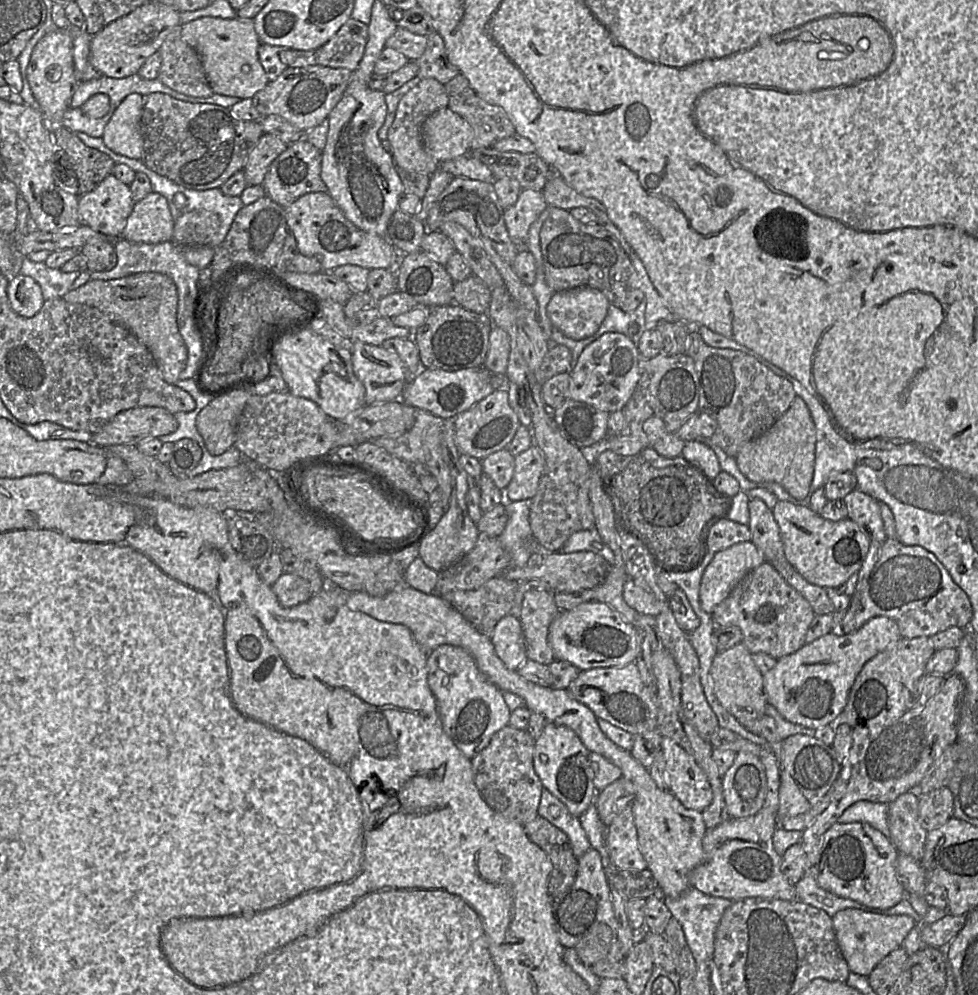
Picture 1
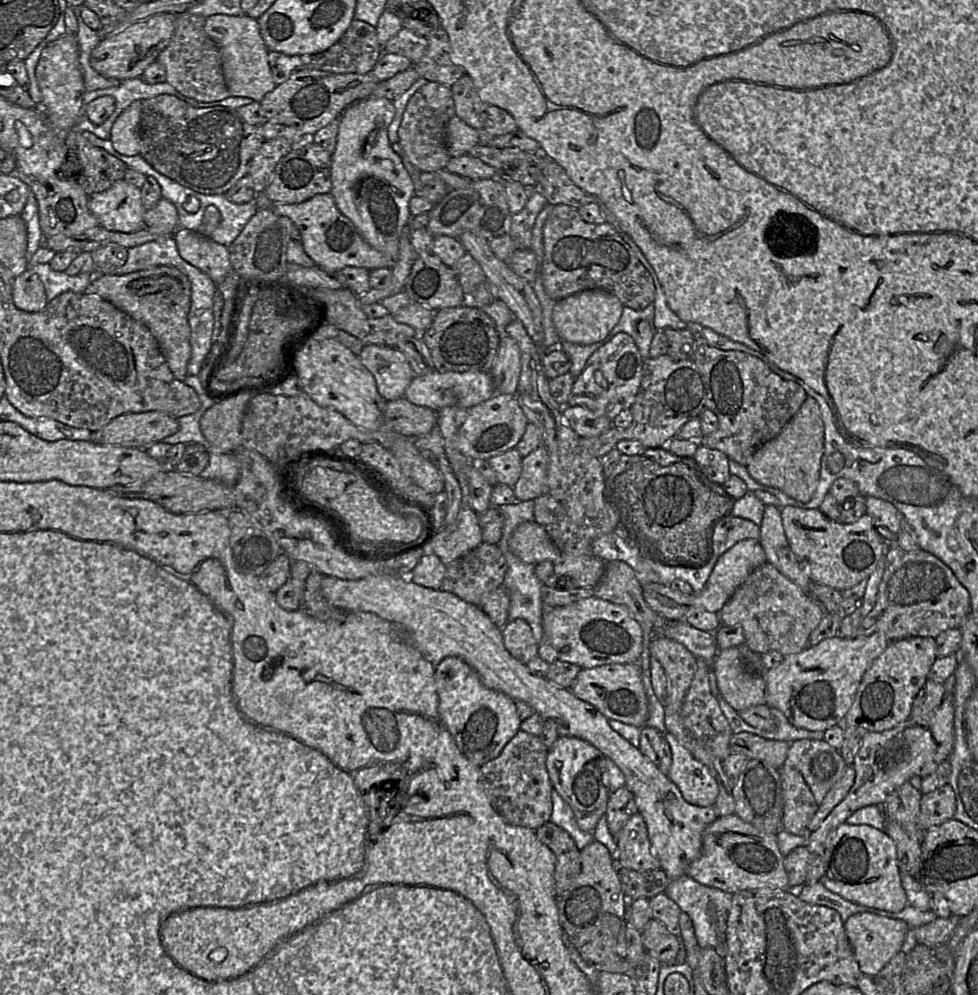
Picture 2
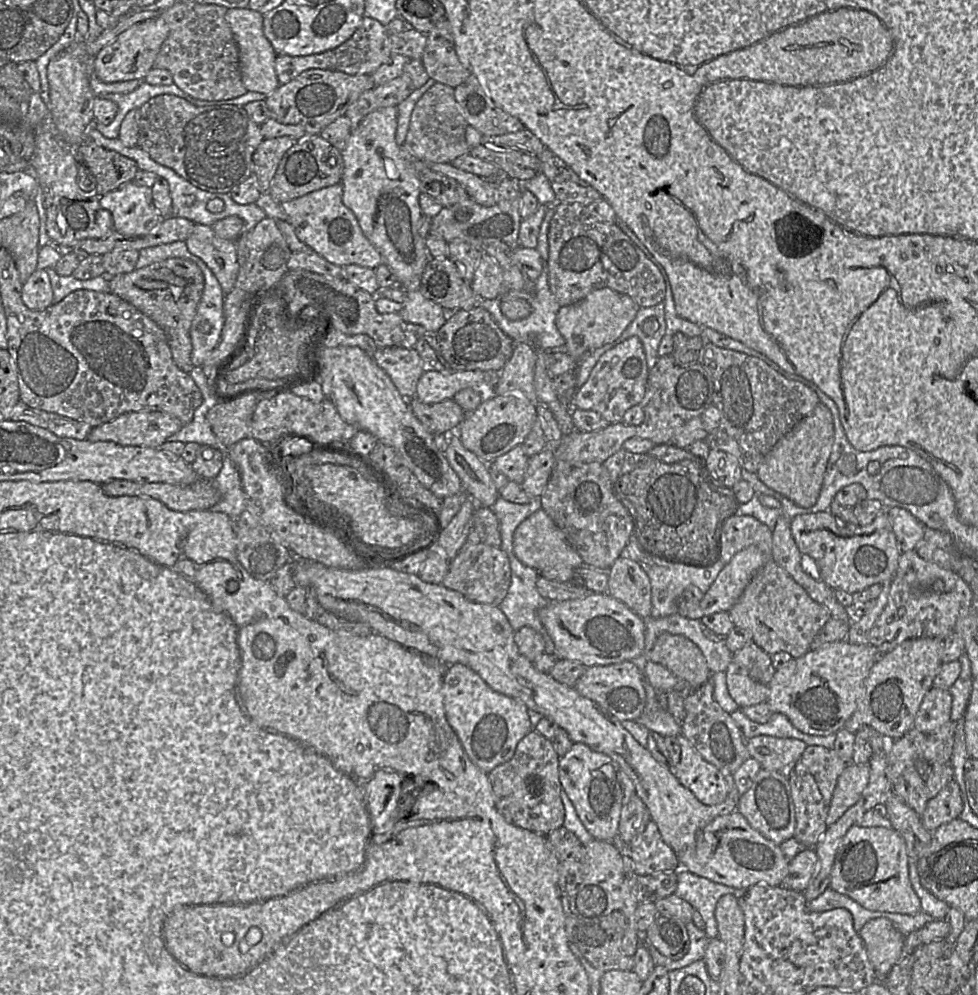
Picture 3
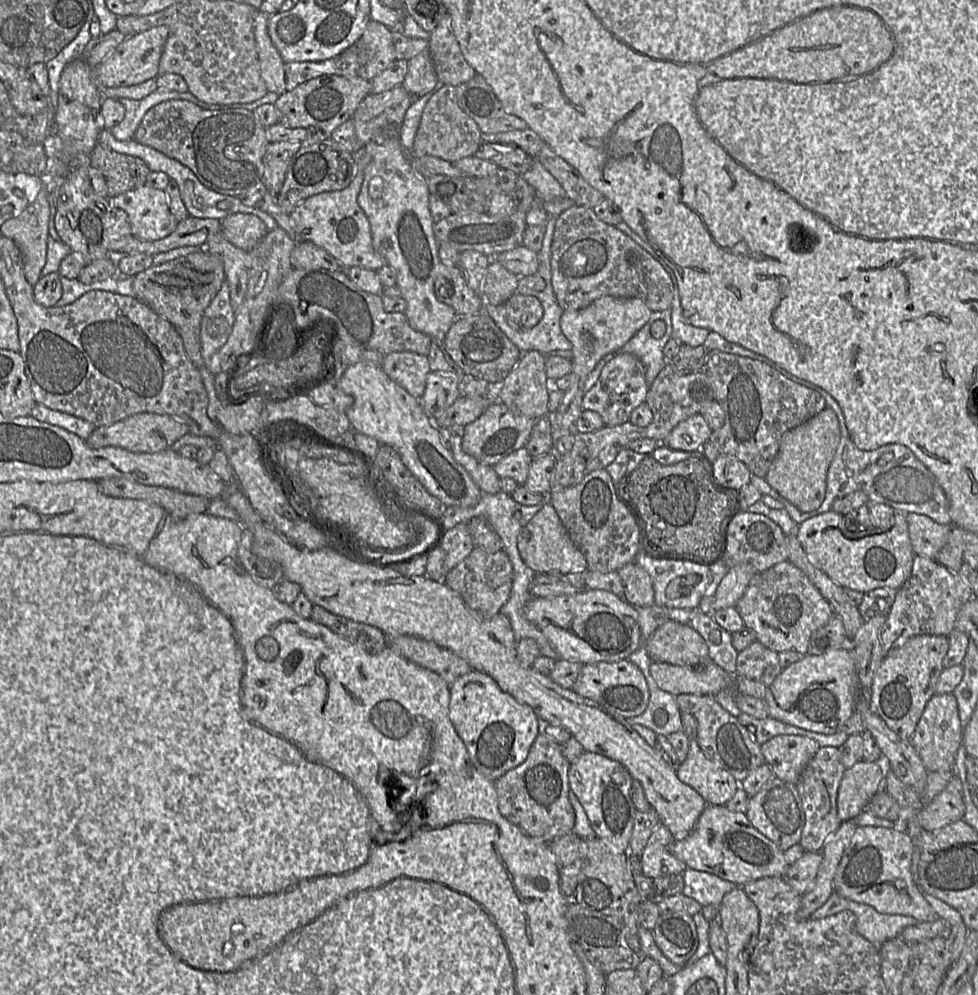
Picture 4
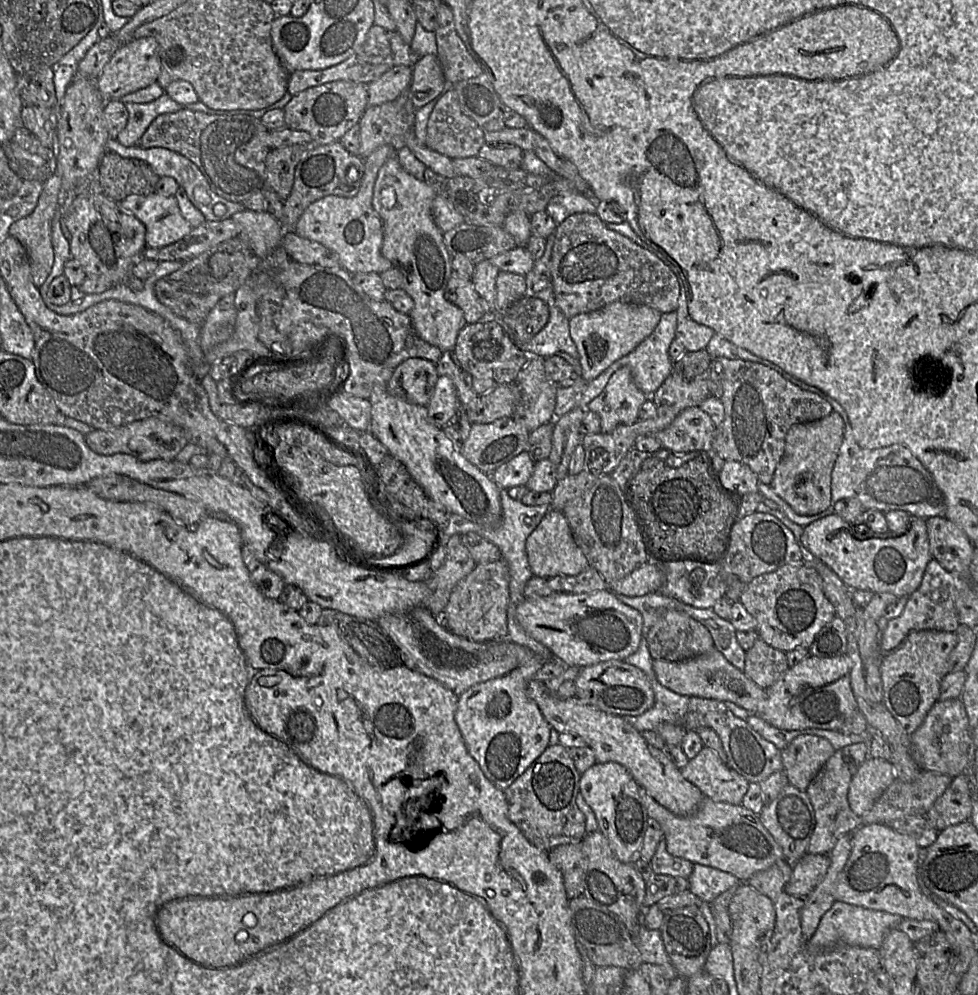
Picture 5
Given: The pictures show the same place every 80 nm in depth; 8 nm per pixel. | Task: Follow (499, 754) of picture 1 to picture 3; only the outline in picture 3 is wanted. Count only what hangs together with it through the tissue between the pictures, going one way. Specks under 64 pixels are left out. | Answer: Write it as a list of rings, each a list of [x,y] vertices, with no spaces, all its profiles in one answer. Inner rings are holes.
[[[532,730],[519,741],[509,761],[487,774],[496,810],[509,824],[543,836],[563,827],[565,810],[561,800],[559,760],[551,740]]]

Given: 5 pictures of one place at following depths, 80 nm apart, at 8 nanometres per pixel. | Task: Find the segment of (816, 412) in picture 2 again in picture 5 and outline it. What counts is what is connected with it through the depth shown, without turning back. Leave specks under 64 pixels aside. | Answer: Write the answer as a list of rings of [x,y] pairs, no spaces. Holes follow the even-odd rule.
[[[833,410],[819,420],[794,424],[785,438],[785,451],[778,463],[770,487],[799,515],[811,516],[831,504],[831,473],[844,439],[844,421]]]

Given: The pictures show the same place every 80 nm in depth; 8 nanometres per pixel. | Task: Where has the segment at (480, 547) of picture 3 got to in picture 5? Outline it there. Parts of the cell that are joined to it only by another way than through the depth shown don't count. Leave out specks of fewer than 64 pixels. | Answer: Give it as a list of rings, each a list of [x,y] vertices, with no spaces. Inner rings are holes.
[[[501,559],[476,564],[474,569],[454,587],[440,619],[452,633],[474,642],[507,640],[507,607],[510,601],[509,570]]]

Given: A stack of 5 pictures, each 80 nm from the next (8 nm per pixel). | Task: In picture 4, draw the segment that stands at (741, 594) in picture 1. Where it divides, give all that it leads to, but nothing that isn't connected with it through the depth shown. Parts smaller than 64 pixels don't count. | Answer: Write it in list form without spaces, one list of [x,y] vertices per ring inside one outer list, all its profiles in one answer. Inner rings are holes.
[[[787,560],[757,572],[735,608],[744,626],[755,633],[756,641],[778,653],[795,651],[801,655],[808,653],[813,634],[834,615],[830,604],[809,578]]]

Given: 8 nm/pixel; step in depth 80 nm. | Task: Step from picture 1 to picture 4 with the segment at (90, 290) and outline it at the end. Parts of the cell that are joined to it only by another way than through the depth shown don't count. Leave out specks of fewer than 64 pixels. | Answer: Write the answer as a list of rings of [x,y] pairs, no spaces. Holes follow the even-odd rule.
[[[204,251],[151,266],[131,277],[134,297],[147,304],[175,327],[182,338],[189,359],[199,370],[204,367],[200,345],[202,318],[224,281],[222,260]]]

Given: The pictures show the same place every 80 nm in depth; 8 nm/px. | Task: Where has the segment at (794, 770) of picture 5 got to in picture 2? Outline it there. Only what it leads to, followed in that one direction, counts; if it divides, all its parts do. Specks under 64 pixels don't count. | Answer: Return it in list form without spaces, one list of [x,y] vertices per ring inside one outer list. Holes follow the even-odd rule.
[[[733,733],[729,746],[732,753],[760,760],[779,770],[787,758],[790,743],[765,739],[751,733]]]

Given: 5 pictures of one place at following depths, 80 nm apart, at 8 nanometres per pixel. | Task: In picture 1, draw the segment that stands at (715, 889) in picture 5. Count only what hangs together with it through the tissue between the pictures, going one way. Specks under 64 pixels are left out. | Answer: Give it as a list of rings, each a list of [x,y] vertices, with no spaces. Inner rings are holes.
[[[690,887],[678,898],[664,898],[672,917],[680,923],[685,939],[696,965],[712,959],[715,945],[715,934],[725,910],[730,906],[730,900],[706,895],[694,887]]]

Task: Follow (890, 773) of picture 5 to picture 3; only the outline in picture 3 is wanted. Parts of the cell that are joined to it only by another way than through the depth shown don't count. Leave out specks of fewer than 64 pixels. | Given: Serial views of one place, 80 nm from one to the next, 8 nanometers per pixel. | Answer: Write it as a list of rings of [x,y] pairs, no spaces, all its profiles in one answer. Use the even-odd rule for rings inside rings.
[[[846,764],[837,779],[829,805],[827,825],[836,822],[850,807],[860,799],[870,778],[868,764]]]

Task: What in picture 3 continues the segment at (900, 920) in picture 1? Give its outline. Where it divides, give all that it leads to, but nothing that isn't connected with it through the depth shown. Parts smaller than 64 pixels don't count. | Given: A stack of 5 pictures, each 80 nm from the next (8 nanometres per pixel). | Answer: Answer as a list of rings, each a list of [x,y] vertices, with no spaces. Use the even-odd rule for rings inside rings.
[[[885,917],[869,920],[858,935],[864,943],[876,979],[883,979],[903,956],[905,936]]]

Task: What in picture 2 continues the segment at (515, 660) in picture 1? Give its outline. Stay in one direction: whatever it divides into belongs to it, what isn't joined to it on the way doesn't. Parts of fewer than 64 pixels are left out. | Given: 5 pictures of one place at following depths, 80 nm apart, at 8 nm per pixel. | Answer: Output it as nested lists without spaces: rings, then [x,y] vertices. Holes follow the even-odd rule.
[[[517,619],[506,623],[501,633],[505,648],[518,661],[527,664],[537,657],[538,645],[525,620]]]

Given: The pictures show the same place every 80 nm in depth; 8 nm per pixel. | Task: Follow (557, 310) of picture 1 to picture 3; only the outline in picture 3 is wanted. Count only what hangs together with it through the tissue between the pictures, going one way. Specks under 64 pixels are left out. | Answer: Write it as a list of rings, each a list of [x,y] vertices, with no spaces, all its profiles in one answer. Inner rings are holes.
[[[608,288],[595,290],[583,300],[561,306],[556,317],[556,326],[565,339],[568,354],[578,361],[586,353],[617,340],[634,320],[640,306],[629,296]]]

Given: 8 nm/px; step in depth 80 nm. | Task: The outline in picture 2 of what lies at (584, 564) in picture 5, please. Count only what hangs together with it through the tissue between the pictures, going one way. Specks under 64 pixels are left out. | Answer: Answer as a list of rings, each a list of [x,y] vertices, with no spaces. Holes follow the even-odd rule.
[[[535,521],[523,522],[515,529],[509,549],[514,556],[530,565],[554,562],[562,555],[545,528]]]

